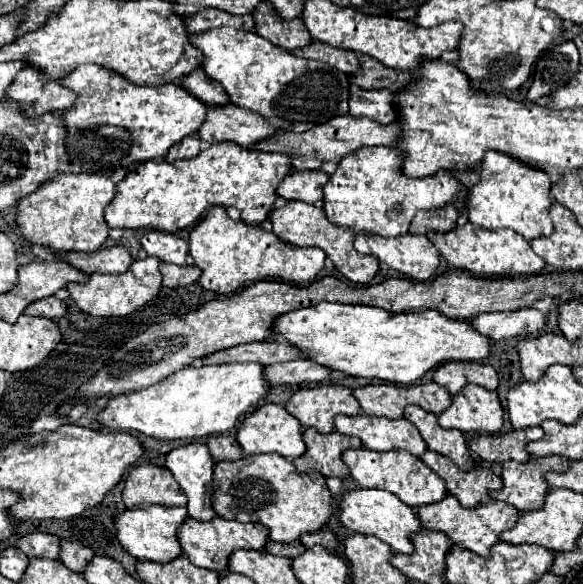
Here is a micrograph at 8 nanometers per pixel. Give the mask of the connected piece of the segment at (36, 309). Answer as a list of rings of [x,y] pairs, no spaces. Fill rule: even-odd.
[[[55,296],[35,300],[25,308],[27,316],[45,316],[45,318],[53,318],[53,320],[59,320],[61,316],[65,316],[65,312],[67,312],[67,304],[63,300],[57,300]]]

